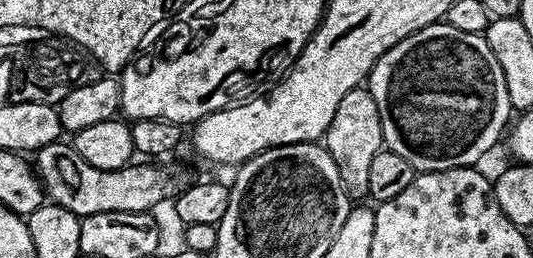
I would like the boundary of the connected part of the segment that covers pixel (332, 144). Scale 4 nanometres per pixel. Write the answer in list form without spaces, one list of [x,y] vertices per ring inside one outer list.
[[[360,87],[349,91],[349,95],[337,103],[337,115],[333,115],[333,123],[329,123],[325,134],[325,147],[333,163],[337,163],[337,175],[341,175],[348,198],[355,203],[362,202],[369,191],[369,167],[373,164],[373,155],[384,148],[381,115],[370,88]]]

